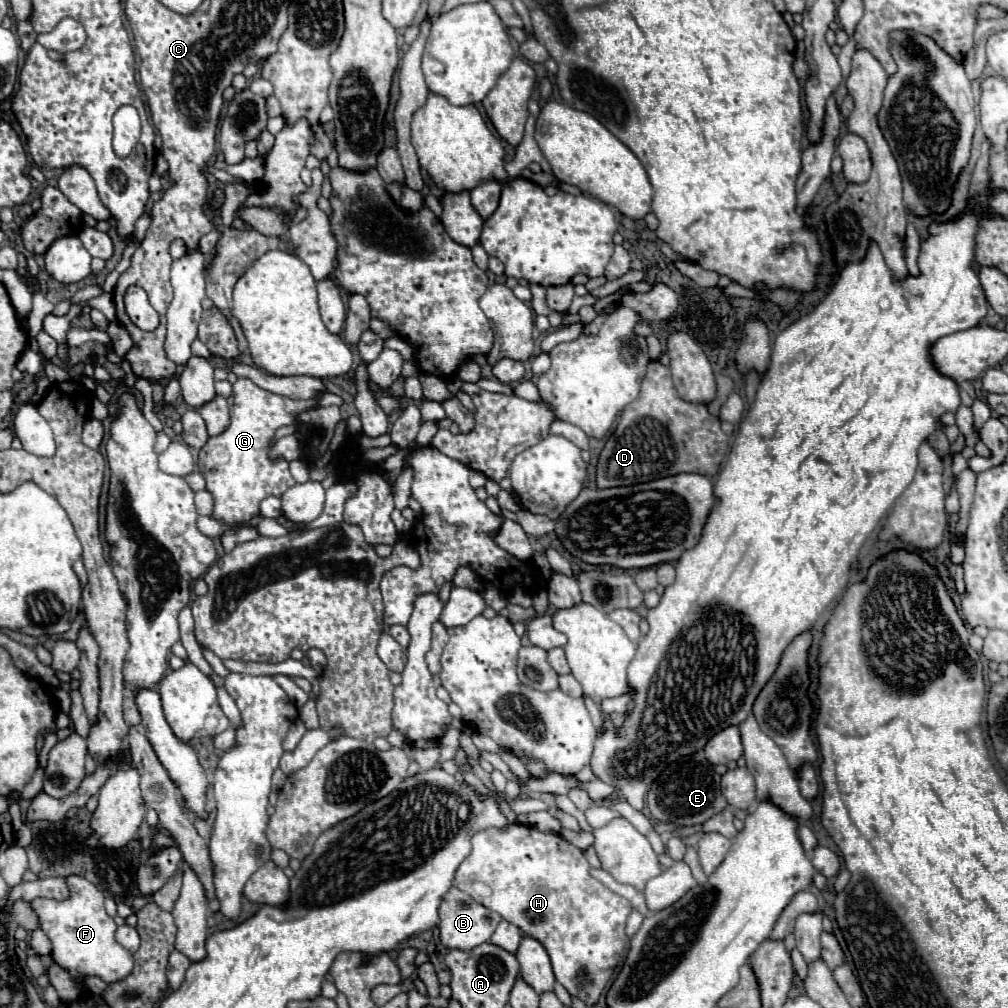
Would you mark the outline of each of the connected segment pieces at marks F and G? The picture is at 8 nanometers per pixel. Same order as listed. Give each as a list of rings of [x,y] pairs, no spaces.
[[[68,876],[70,898],[64,902],[36,898],[32,902],[34,912],[40,918],[40,928],[52,940],[52,958],[58,966],[72,976],[98,976],[104,982],[118,982],[132,972],[134,960],[116,940],[116,924],[104,910],[104,894],[90,880],[82,876]]]
[[[238,378],[234,384],[234,394],[230,402],[230,424],[228,428],[208,438],[198,456],[198,468],[204,474],[206,490],[214,498],[212,518],[220,518],[220,522],[232,522],[232,528],[240,528],[250,524],[250,520],[260,514],[258,506],[268,496],[282,496],[290,486],[294,486],[294,478],[288,470],[288,462],[284,458],[270,458],[270,448],[274,446],[274,434],[280,426],[296,424],[298,414],[312,410],[318,406],[322,394],[310,400],[288,398],[282,394],[270,394],[260,390],[252,380]]]

